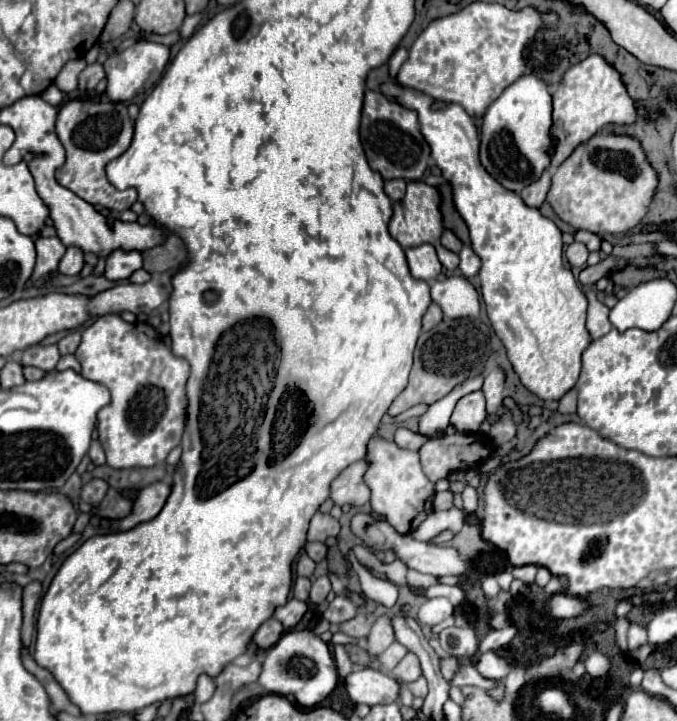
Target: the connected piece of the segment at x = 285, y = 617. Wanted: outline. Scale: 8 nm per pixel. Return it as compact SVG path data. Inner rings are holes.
M290 598L284 606L278 606L276 610L274 610L274 618L286 628L286 630L290 630L290 628L294 628L298 622L300 622L300 618L304 616L304 612L306 612L306 602L300 602L300 600L294 600L294 598Z

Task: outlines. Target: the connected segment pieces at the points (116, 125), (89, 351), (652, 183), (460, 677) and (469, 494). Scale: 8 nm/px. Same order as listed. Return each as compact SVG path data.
M70 100L64 104L56 118L56 132L60 142L66 150L66 162L56 172L56 180L60 186L68 188L82 200L86 200L92 206L104 206L108 210L124 212L128 210L138 194L134 188L118 190L114 188L106 178L106 164L114 158L118 158L132 142L134 126L128 118L126 106L122 102L86 102L86 100Z
M116 314L100 316L92 326L82 332L82 342L76 350L76 358L82 366L82 376L98 380L110 388L112 402L98 412L98 438L106 452L106 462L112 468L150 468L166 460L168 452L180 446L186 426L186 380L190 364L184 358L176 358L172 350L162 342L160 334L146 322L128 324Z
M600 132L594 140L576 148L554 172L548 202L556 216L578 230L594 234L624 234L632 230L648 212L658 186L654 168L648 164L638 140Z
M460 666L456 670L456 674L452 676L450 684L454 686L466 686L466 684L474 684L474 686L480 686L480 688L490 688L490 684L496 684L496 680L486 680L478 674L476 668L472 666Z
M466 486L464 492L462 492L462 500L464 500L464 512L474 512L476 506L478 506L478 494L472 486Z

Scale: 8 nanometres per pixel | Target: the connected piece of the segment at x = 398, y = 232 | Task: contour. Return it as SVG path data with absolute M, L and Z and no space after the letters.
M408 182L406 196L400 202L394 202L394 214L388 224L390 236L402 248L414 248L420 244L436 244L442 234L442 216L438 210L438 190L424 182Z

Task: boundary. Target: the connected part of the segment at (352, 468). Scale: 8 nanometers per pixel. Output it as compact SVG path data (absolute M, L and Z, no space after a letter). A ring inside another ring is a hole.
M354 462L346 470L342 470L334 482L330 484L330 500L336 506L352 504L352 506L364 506L370 500L368 488L362 480L362 472L366 472L366 462Z

